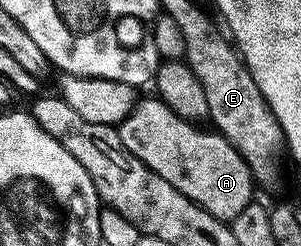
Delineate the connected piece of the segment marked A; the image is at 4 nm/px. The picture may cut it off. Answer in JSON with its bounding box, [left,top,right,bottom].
[118,97,254,223]

